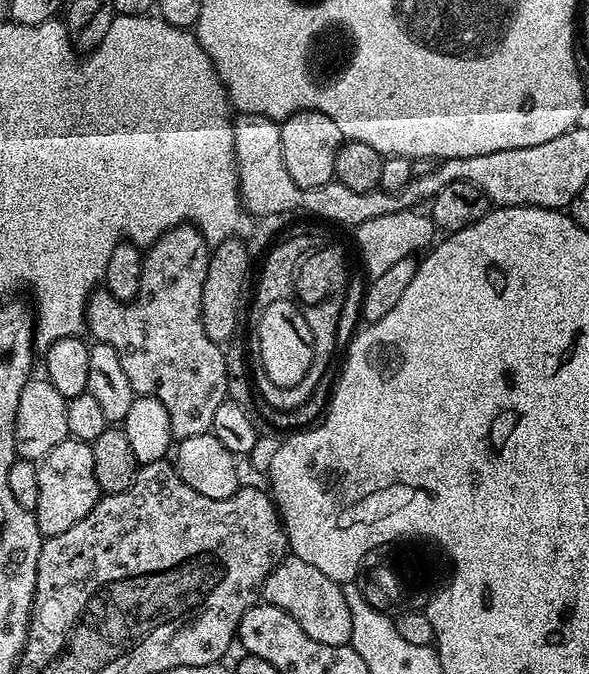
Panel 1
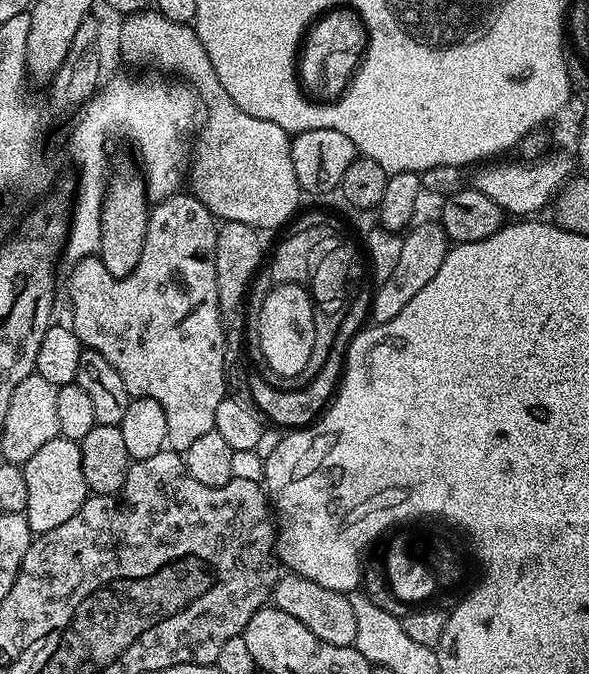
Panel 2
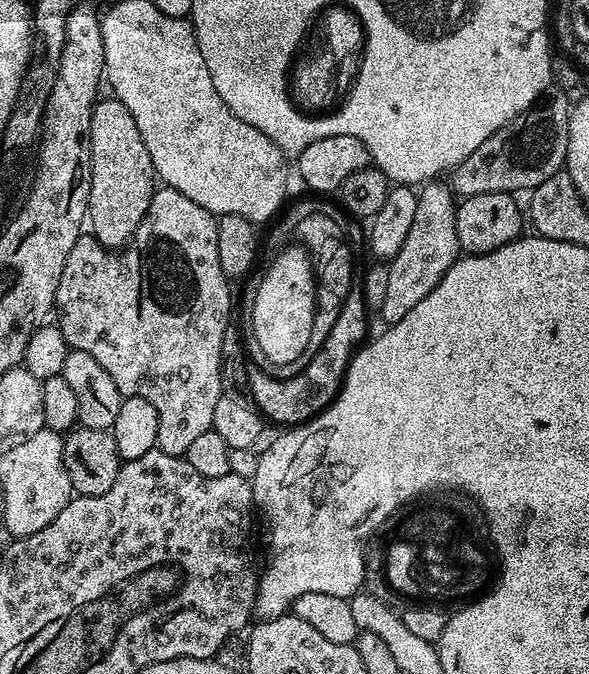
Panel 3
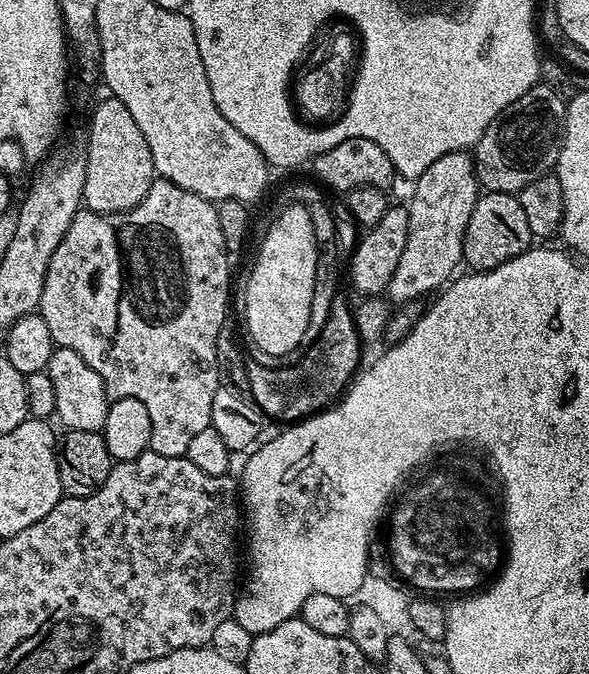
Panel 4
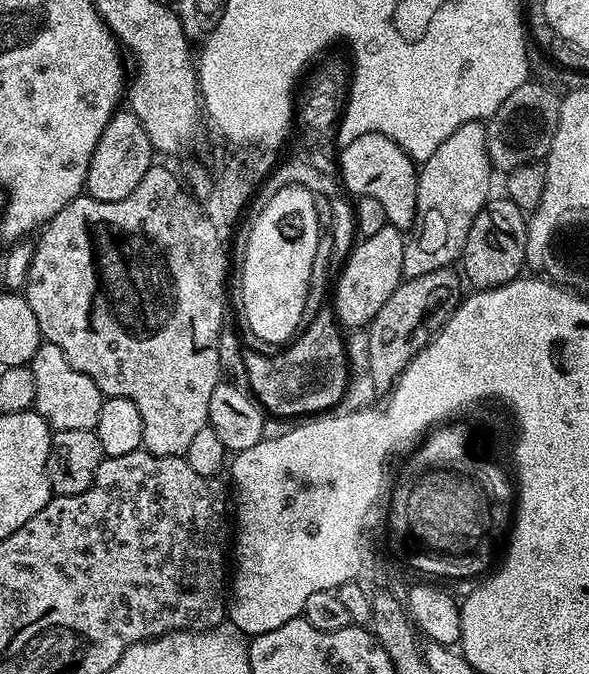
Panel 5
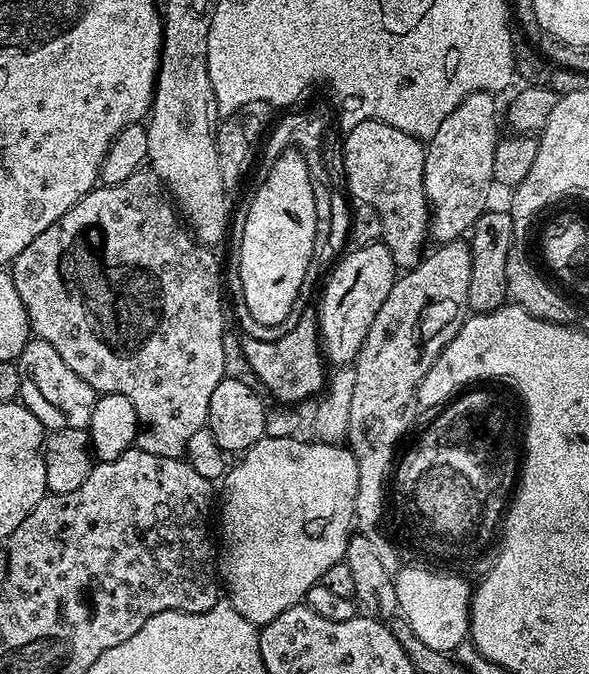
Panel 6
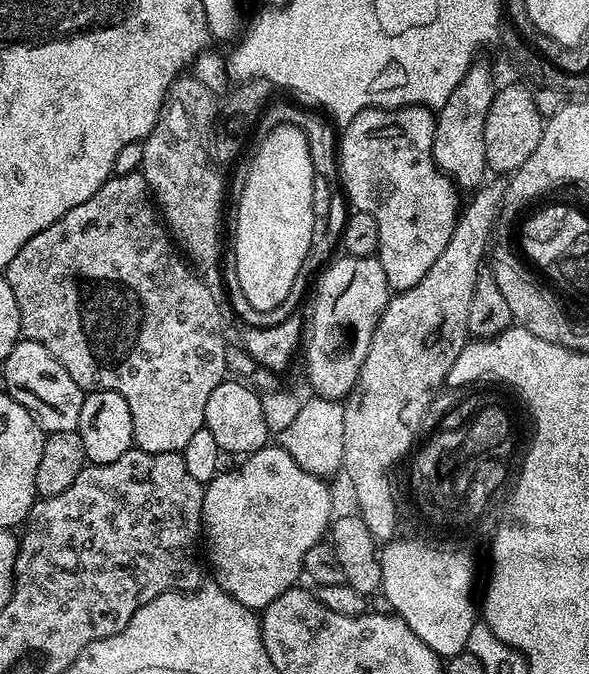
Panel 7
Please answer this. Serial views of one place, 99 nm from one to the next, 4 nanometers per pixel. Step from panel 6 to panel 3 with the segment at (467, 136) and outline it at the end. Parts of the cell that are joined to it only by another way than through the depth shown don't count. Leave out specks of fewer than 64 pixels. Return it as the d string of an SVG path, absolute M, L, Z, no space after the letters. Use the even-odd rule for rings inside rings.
M428 182L419 189L418 210L414 214L414 223L410 225L410 234L406 234L406 242L402 242L402 250L393 256L388 264L388 277L386 278L386 298L382 298L382 306L378 309L378 316L385 321L385 325L396 324L450 270L450 266L461 255L460 243L458 242L458 230L456 229L456 206L457 197L451 187L444 182Z

